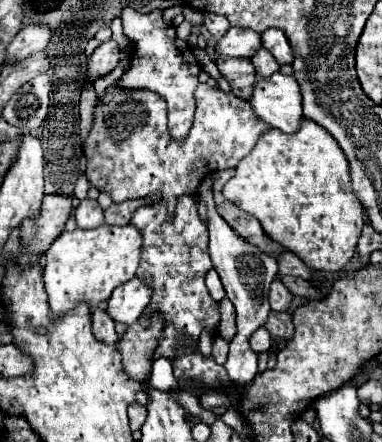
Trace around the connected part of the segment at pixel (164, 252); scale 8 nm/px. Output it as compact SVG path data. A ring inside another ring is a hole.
M187 195L179 199L173 221L175 223L169 223L167 209L163 203L143 205L131 217L131 223L143 235L141 263L139 263L137 275L143 277L153 287L151 303L139 321L145 323L145 315L153 311L159 311L165 317L163 341L159 343L153 359L157 357L173 359L177 333L183 333L197 341L205 327L215 329L219 323L219 303L209 299L209 293L205 287L205 275L211 269L211 259L207 253L209 233L207 233L207 225L201 223L197 215L197 199Z

